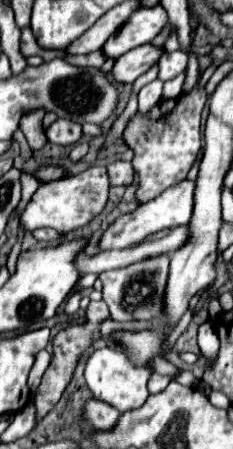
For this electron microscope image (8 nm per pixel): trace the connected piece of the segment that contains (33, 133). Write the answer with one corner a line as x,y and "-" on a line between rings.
28,113
28,117
24,117
24,121
20,123
20,129
34,153
38,149
42,149
48,141
46,133
42,129
42,117
44,117
44,113

